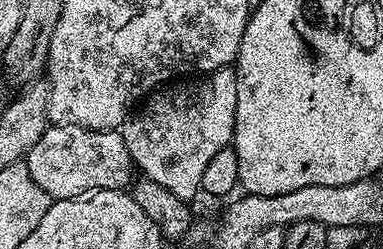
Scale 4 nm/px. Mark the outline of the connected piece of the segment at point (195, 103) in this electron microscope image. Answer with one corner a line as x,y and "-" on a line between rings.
230,66
198,76
195,82
178,80
146,95
120,127
135,167
149,181
168,188
172,196
199,197
204,168
216,152
231,145
236,124
236,76

